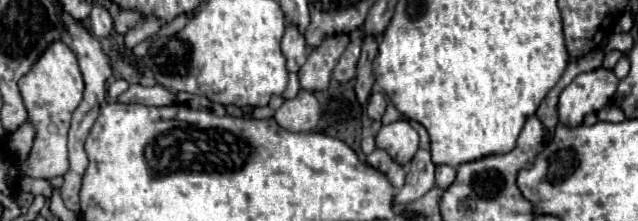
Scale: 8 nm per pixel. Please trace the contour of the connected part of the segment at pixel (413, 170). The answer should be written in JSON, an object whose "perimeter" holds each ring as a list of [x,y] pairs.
{"perimeter":[[[418,149],[414,159],[408,163],[408,175],[404,187],[396,193],[398,205],[408,205],[416,199],[420,199],[424,193],[428,193],[434,187],[434,169],[436,165],[430,159],[430,151]]]}

